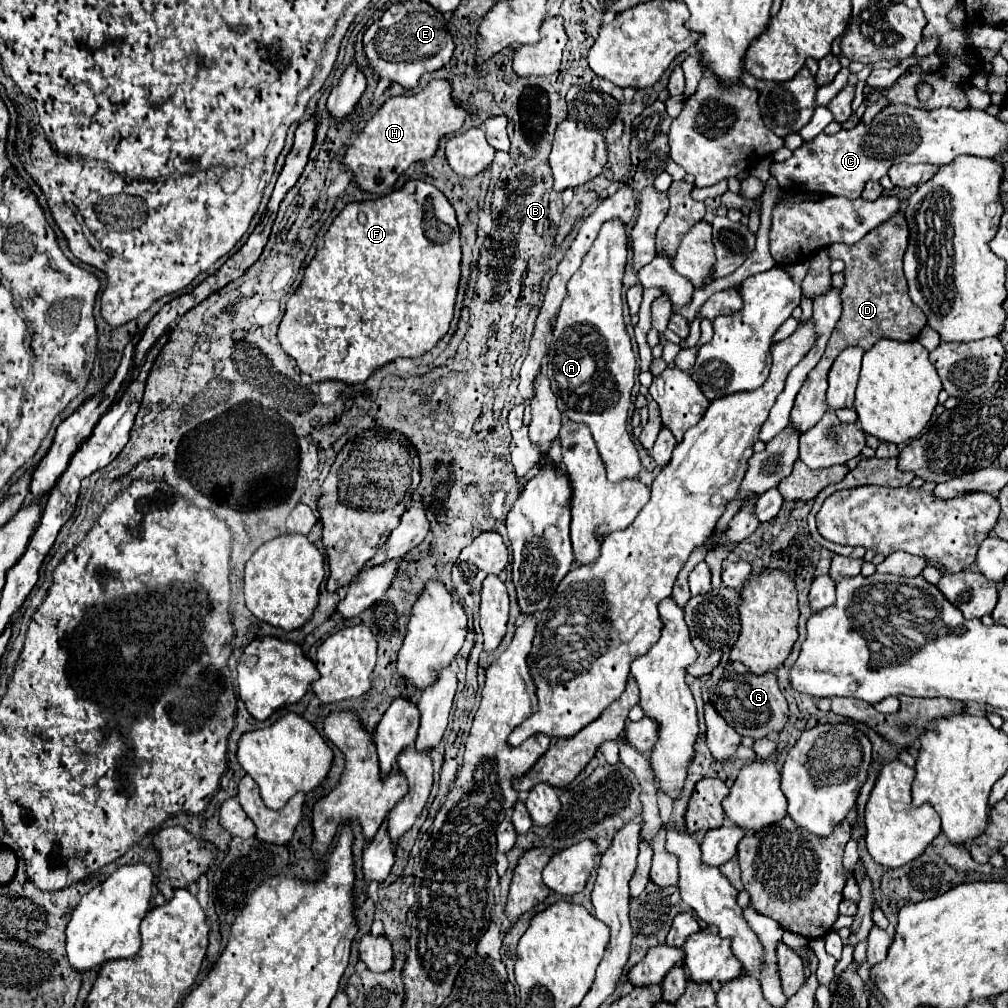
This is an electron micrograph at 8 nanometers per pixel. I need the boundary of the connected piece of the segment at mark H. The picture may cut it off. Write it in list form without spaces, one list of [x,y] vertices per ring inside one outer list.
[[[441,79],[431,81],[415,95],[391,97],[347,147],[345,157],[341,159],[343,169],[353,175],[353,181],[361,191],[385,195],[387,189],[393,187],[393,171],[401,175],[411,163],[431,159],[437,151],[439,139],[459,131],[465,117],[467,111],[453,103],[449,83]]]

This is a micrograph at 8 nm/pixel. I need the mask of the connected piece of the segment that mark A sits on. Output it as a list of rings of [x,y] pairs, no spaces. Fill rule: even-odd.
[[[617,219],[605,223],[581,267],[569,279],[569,295],[553,325],[549,363],[545,367],[559,411],[591,429],[609,481],[637,479],[641,469],[637,449],[627,431],[627,411],[635,383],[635,353],[621,313],[621,277],[627,253],[625,225],[617,223]]]

